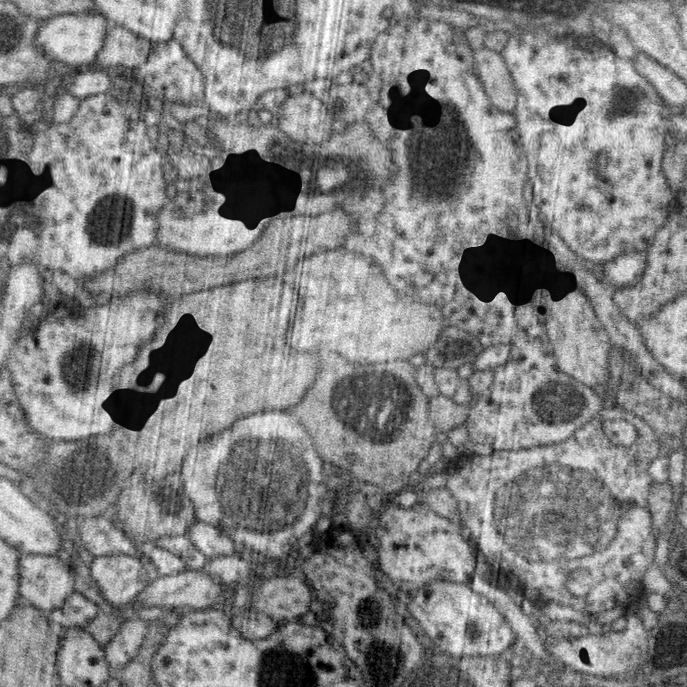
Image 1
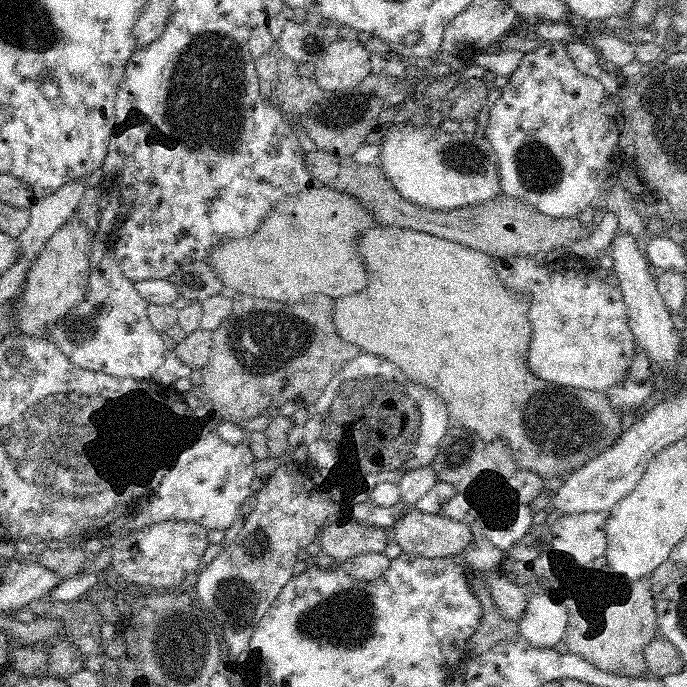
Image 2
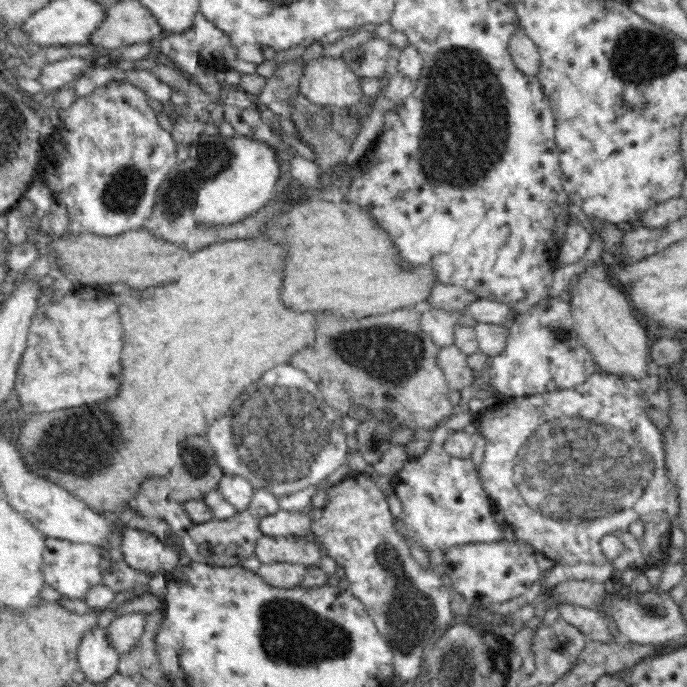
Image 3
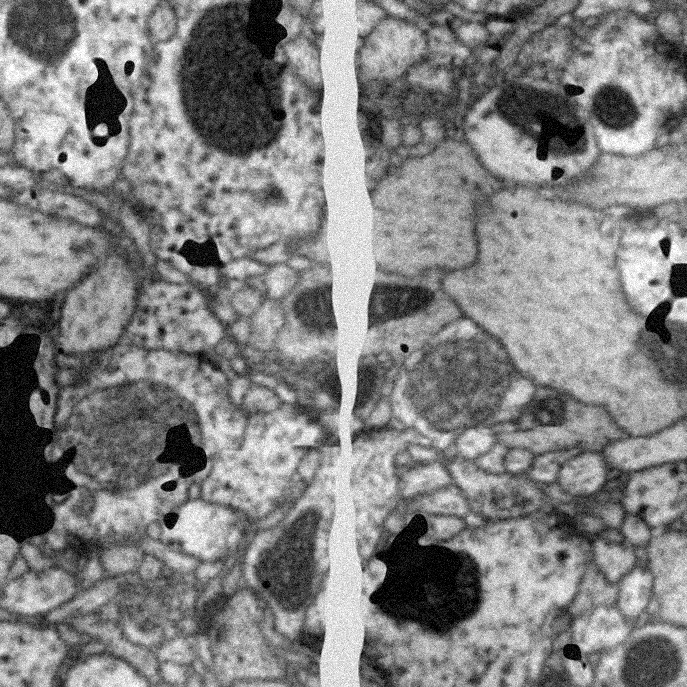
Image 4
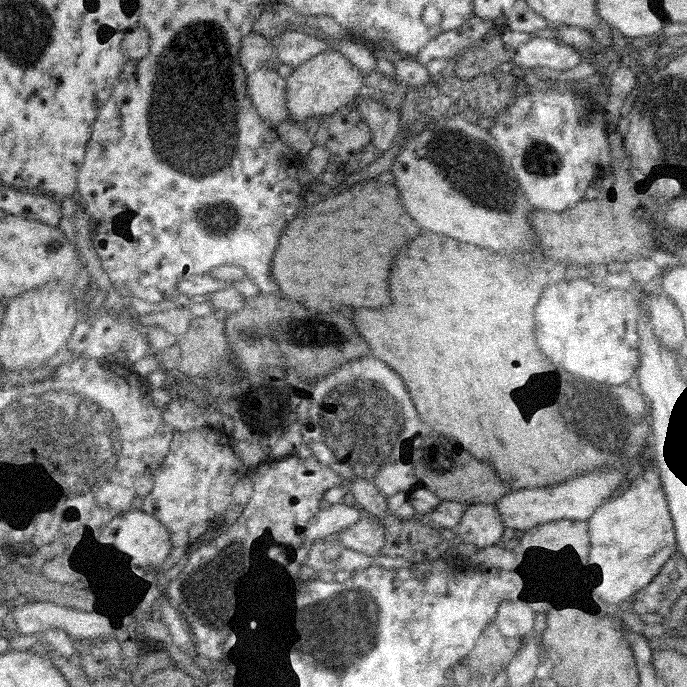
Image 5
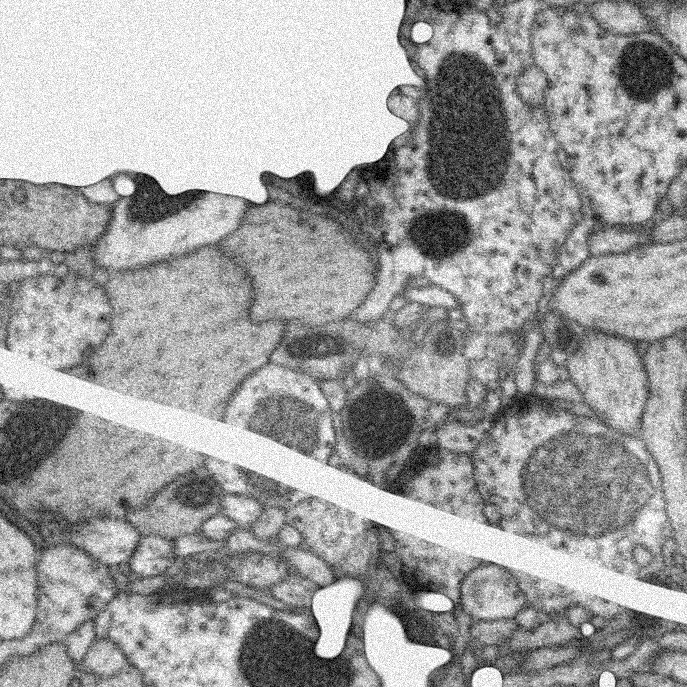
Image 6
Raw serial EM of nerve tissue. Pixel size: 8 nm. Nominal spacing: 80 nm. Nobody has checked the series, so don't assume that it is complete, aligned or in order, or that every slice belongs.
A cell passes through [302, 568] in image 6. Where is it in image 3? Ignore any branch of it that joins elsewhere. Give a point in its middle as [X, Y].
[285, 524]

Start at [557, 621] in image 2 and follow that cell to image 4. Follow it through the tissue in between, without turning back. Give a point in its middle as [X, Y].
[635, 590]

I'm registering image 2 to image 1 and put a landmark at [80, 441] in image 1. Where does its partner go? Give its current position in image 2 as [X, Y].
[552, 391]

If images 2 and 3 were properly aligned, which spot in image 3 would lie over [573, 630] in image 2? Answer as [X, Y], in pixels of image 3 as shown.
[69, 653]

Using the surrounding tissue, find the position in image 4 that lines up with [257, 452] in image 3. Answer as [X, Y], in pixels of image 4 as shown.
[479, 402]

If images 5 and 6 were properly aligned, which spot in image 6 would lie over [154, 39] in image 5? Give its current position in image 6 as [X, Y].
[510, 70]

